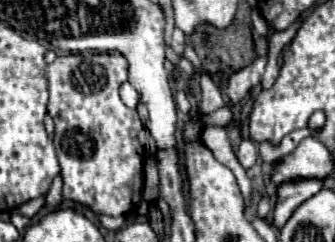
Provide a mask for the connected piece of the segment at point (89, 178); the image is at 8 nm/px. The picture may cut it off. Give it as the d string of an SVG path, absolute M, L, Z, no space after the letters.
M84 52L58 56L46 66L48 80L48 114L54 118L56 136L54 148L62 166L62 194L68 200L80 202L96 214L122 216L136 208L144 186L144 146L138 140L144 128L138 120L138 112L130 110L118 96L120 84L128 78L128 62L120 52Z

